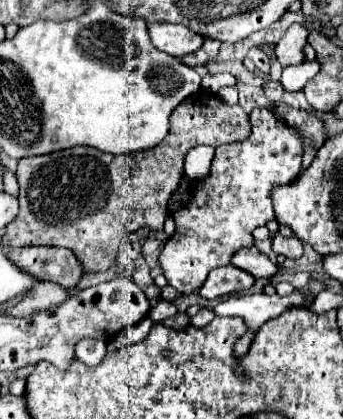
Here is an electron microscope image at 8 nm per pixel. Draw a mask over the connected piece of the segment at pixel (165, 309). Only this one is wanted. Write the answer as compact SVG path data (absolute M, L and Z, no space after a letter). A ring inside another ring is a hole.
M161 301L157 305L157 313L149 313L153 323L161 323L163 319L173 317L173 315L177 315L177 307L173 303L167 303L167 301Z

